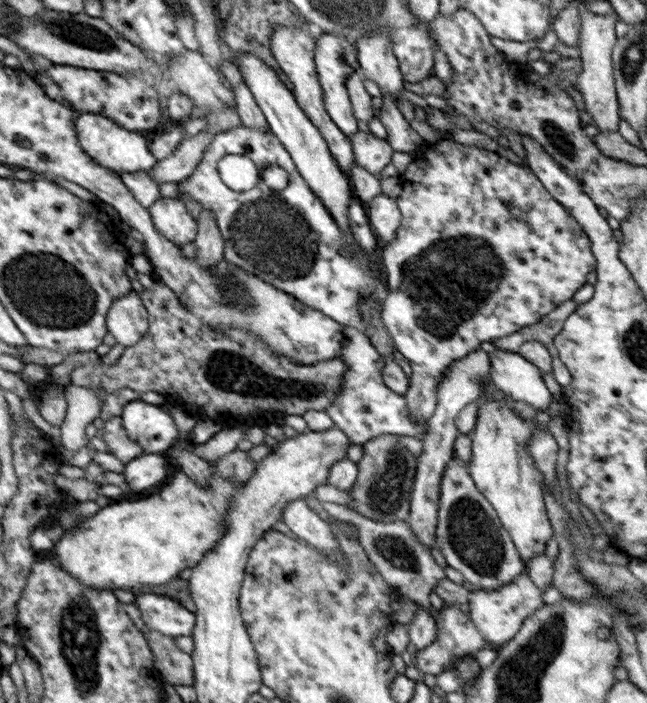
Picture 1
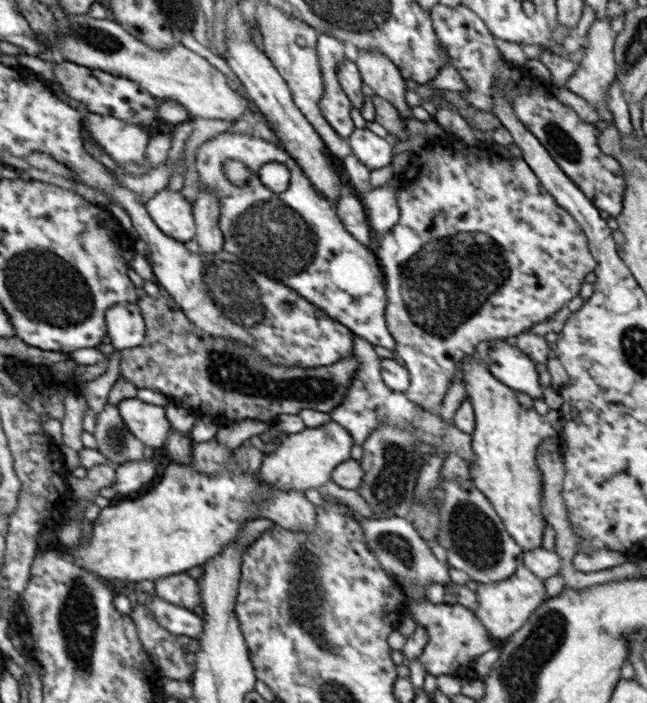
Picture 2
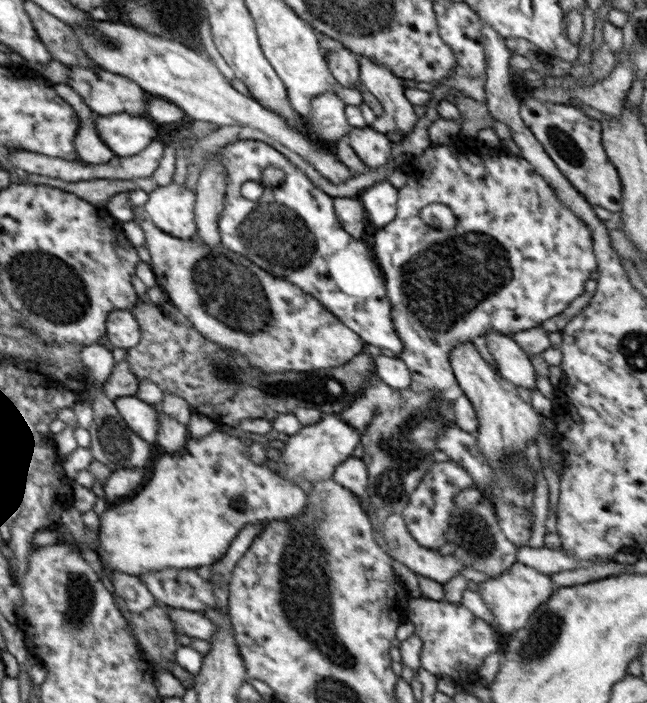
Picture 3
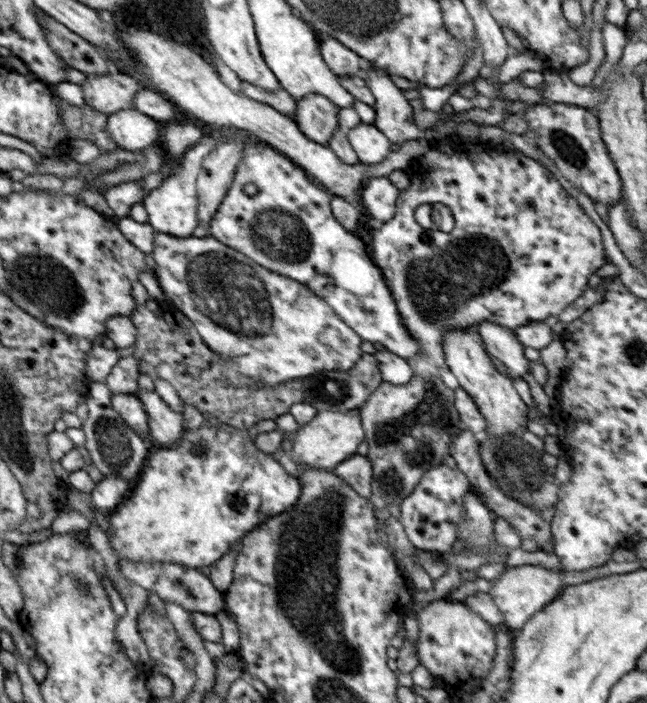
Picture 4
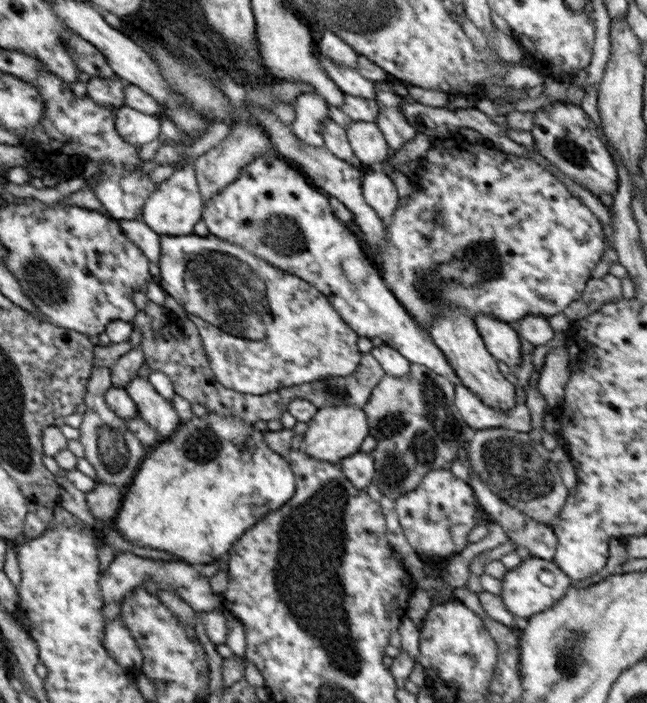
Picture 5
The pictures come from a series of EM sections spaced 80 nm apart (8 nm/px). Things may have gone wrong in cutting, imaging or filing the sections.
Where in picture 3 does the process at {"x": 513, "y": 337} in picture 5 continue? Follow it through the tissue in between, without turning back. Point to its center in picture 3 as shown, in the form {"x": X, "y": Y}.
{"x": 514, "y": 364}

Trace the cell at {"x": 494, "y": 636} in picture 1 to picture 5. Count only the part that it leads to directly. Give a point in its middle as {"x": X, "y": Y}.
{"x": 537, "y": 585}

